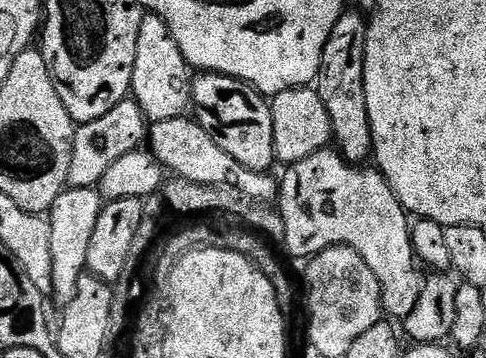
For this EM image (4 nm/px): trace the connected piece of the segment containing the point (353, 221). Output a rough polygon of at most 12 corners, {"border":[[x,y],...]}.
{"border":[[330,148],[280,174],[281,241],[368,264],[383,311],[420,300],[412,222],[377,169]]}

